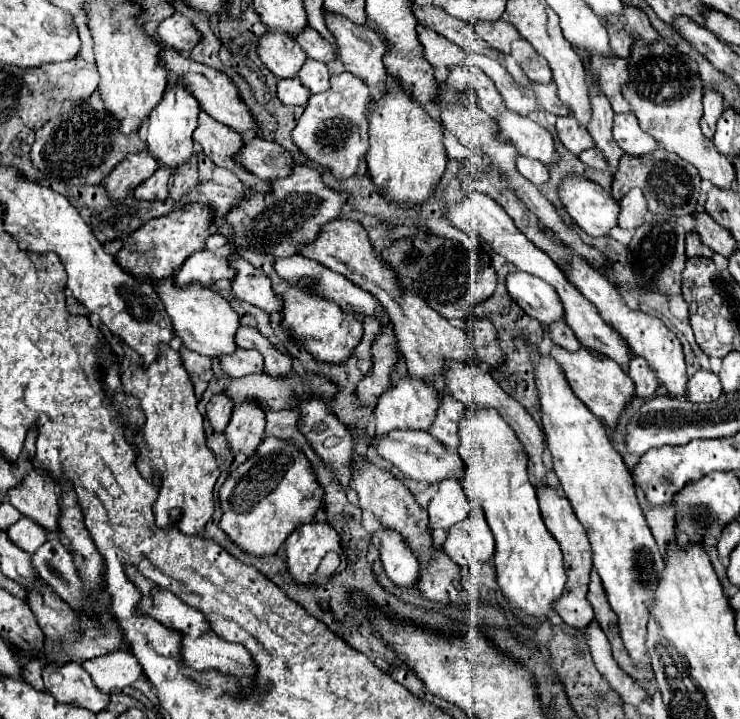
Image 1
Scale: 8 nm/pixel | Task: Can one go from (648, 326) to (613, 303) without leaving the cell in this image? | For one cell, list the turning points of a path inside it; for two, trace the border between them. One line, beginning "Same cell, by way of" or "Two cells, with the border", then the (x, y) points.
Same cell, by way of (630, 318)

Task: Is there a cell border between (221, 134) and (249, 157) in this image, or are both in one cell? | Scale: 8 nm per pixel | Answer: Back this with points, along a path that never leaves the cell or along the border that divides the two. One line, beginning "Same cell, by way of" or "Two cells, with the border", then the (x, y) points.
Two cells, with the border (247, 137), (245, 146), (234, 160), (241, 163), (254, 176), (272, 182)

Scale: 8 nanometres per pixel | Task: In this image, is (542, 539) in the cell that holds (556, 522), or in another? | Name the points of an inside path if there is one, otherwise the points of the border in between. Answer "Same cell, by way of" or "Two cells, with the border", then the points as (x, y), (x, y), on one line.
Two cells, with the border (536, 488), (543, 521), (549, 533), (553, 535), (560, 545), (567, 574), (567, 582), (565, 583), (563, 594), (560, 599), (553, 603), (554, 611)

